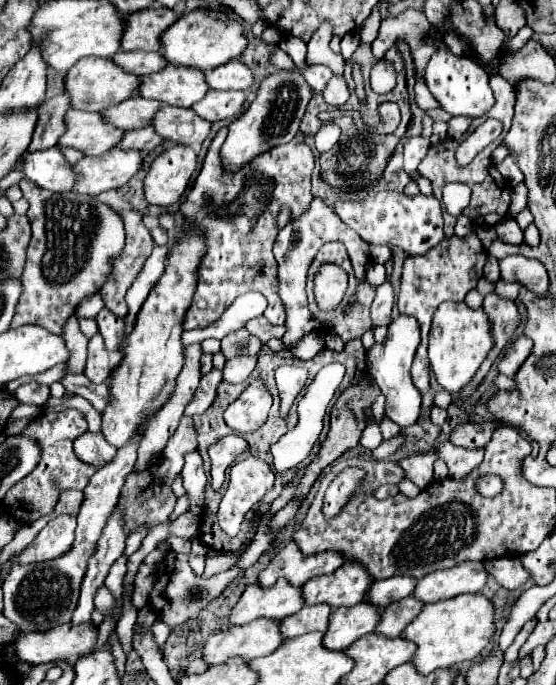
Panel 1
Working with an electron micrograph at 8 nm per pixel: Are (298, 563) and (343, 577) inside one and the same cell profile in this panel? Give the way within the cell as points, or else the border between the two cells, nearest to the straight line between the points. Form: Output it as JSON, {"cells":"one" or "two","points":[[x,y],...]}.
{"cells":"two","points":[[300,588],[303,587],[303,585],[305,585],[307,581],[313,579],[313,577],[334,573],[339,567],[341,567],[342,564]]}

